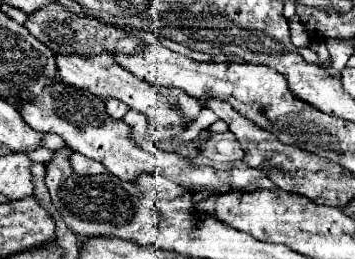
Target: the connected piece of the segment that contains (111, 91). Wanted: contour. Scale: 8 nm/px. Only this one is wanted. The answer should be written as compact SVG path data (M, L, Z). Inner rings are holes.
M55 53L55 63L57 63L57 75L61 77L61 81L63 81L63 83L69 83L69 85L73 85L73 87L87 89L87 91L91 91L93 95L97 95L97 97L101 97L101 99L107 99L107 97L121 99L121 101L123 101L123 103L127 103L131 109L135 109L135 111L139 111L139 113L145 113L145 117L149 119L151 129L153 129L155 133L159 133L159 131L161 131L163 141L169 141L173 135L183 133L183 131L185 131L185 127L183 127L183 125L185 125L183 117L187 117L187 119L195 119L195 117L199 115L199 111L203 109L203 107L201 107L201 103L199 103L195 97L189 97L187 93L183 93L183 91L179 91L179 89L165 89L165 91L161 91L161 89L153 87L151 83L145 83L145 81L137 79L131 71L123 69L123 67L113 59L113 55L109 55L109 53L101 53L101 55L93 55L93 57ZM173 103L179 103L181 107L173 111L173 107L171 107Z

